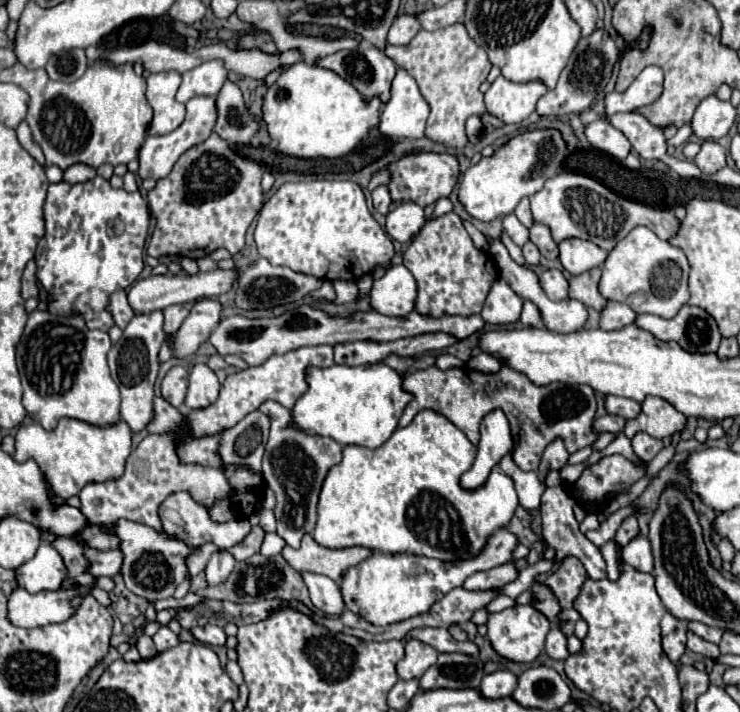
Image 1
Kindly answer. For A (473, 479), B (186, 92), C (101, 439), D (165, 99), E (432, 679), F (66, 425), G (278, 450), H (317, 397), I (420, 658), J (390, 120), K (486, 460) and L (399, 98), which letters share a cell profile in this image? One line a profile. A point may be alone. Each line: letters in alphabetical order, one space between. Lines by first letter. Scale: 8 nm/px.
A K
B
C F
D
E
G
H
I
J L

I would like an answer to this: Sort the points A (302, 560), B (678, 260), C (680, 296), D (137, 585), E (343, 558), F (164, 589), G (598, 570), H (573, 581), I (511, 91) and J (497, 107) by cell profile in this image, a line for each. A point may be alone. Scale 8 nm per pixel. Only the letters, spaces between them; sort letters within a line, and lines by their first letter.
A E
B C
D F
G
H
I J

